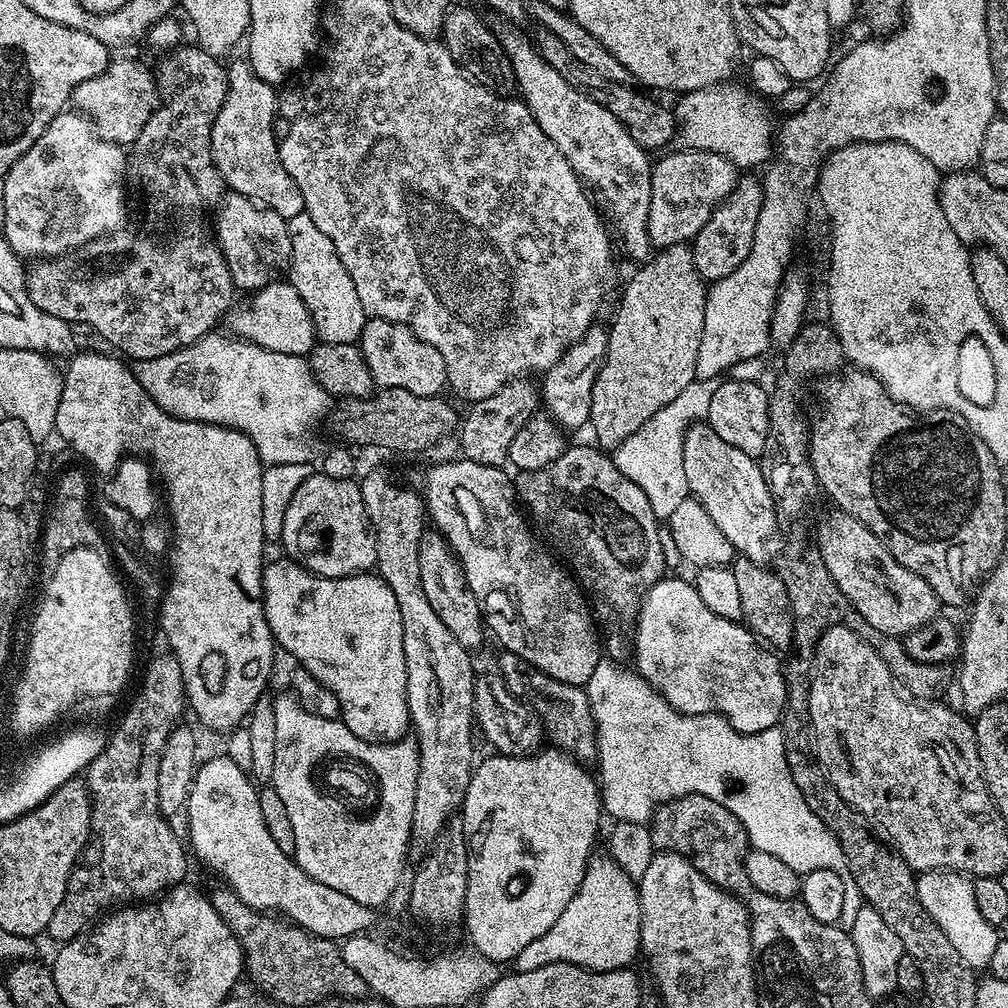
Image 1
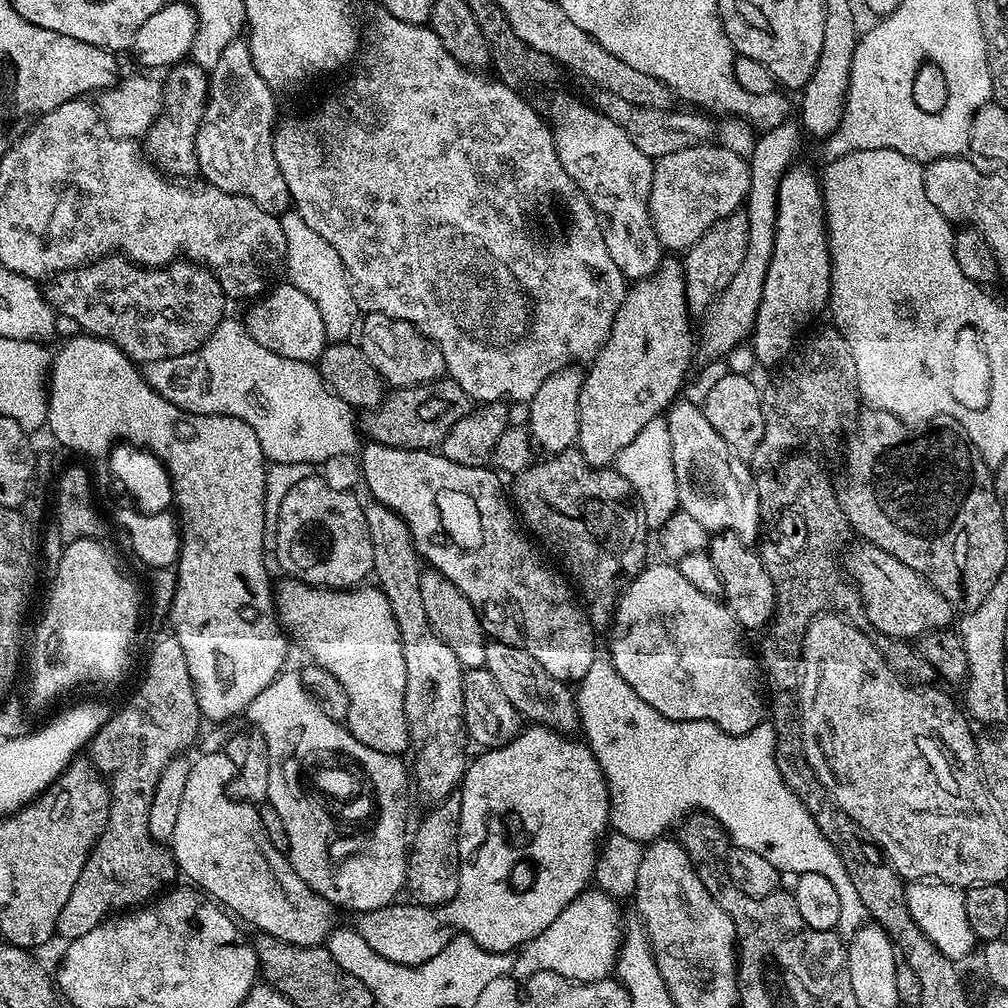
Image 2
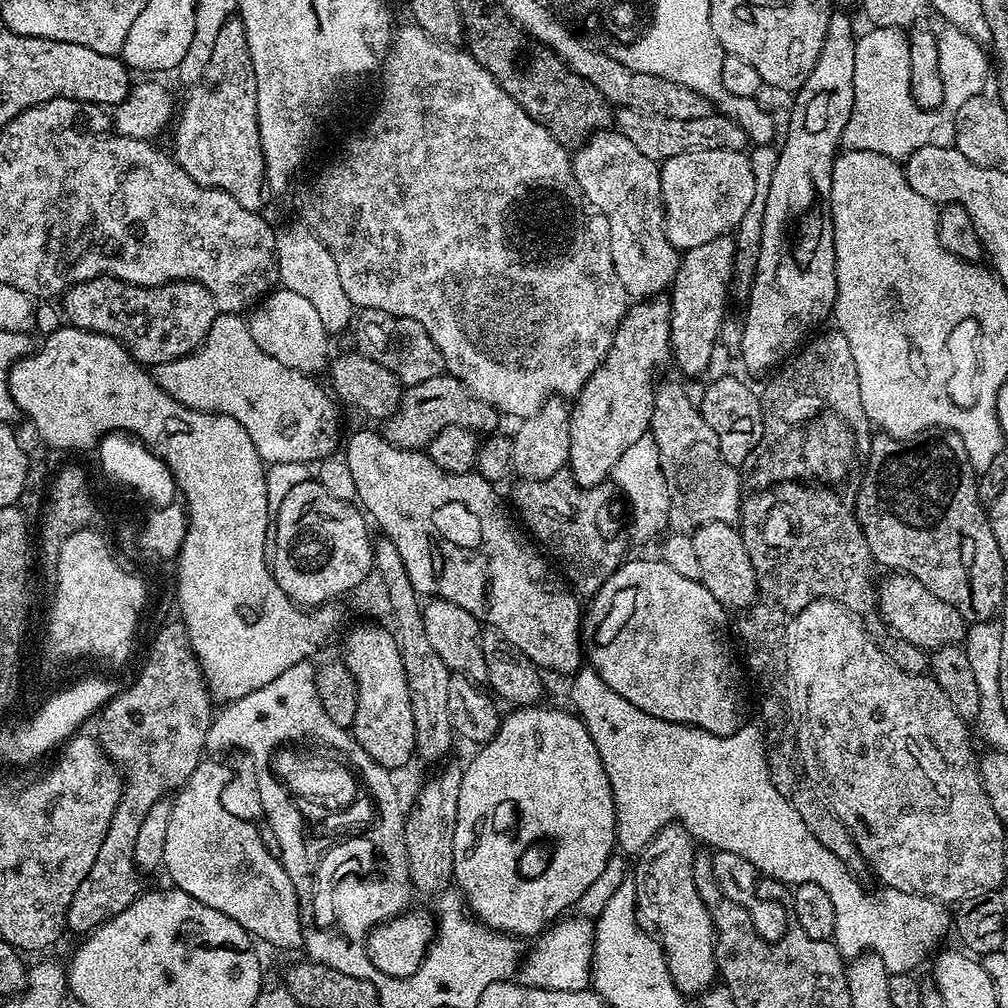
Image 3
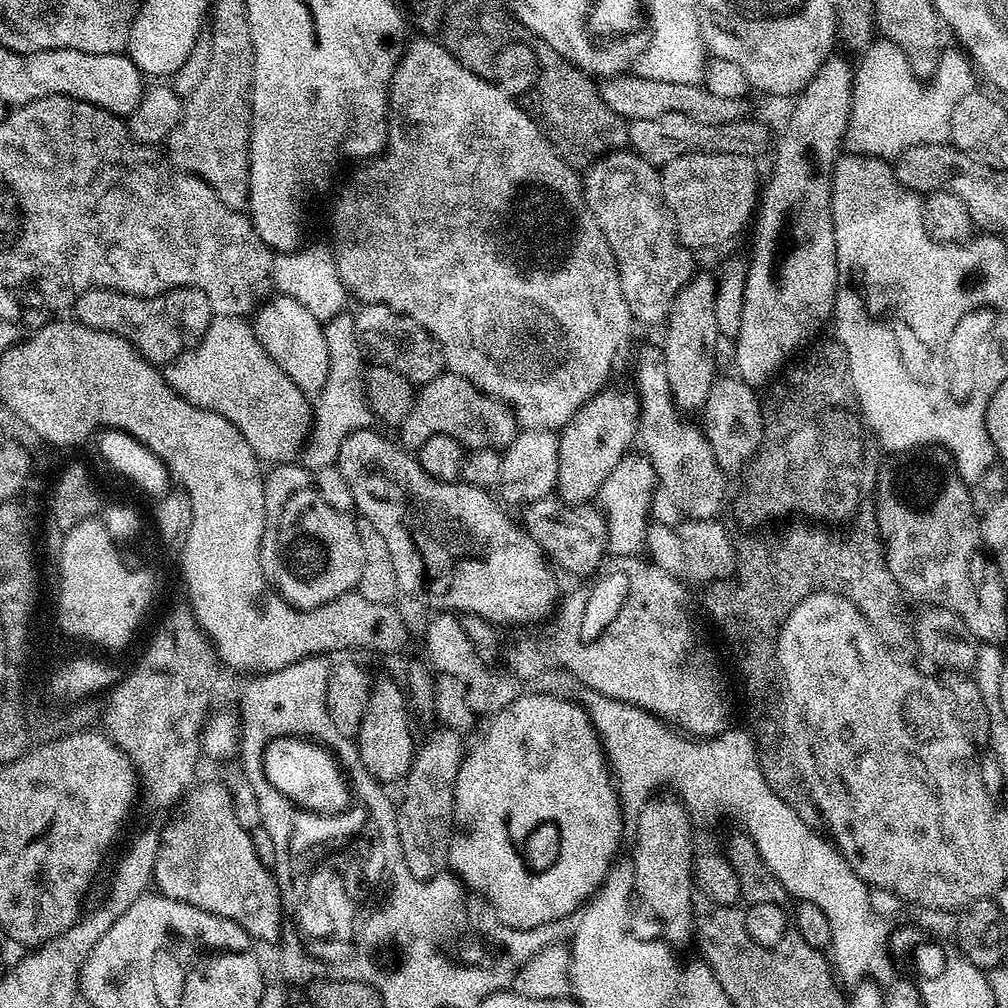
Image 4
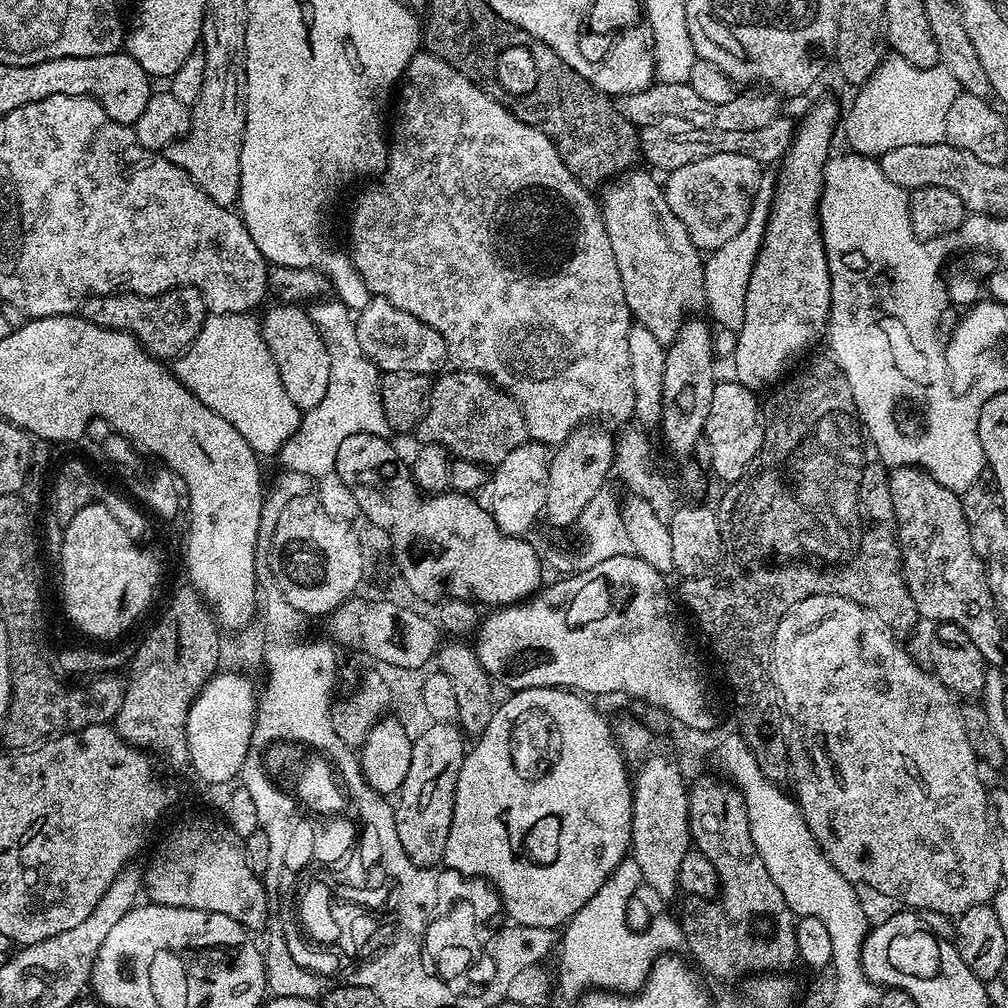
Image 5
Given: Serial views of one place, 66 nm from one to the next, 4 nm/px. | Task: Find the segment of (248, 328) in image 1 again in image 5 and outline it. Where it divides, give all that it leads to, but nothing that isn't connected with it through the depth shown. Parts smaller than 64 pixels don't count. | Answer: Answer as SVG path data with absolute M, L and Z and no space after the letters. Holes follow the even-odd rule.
M285 302L276 305L277 308L270 309L262 318L261 328L266 346L278 366L278 374L282 378L282 386L286 386L290 402L302 410L309 410L326 398L330 381L330 357L323 345L322 335L303 307Z

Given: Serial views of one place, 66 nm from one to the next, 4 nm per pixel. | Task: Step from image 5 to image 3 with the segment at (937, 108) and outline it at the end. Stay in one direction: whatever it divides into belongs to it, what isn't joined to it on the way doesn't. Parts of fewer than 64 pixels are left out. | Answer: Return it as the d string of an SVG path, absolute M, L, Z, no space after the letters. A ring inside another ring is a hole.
M948 26L943 33L939 33L940 42L940 69L944 83L944 96L942 107L939 110L925 110L919 108L912 101L910 94L910 50L908 49L908 36L899 28L873 28L861 35L856 42L854 50L854 110L850 114L850 122L846 122L846 130L842 130L840 147L845 152L866 150L874 154L882 154L891 160L903 161L912 155L914 150L929 144L930 146L949 146L956 139L955 114L970 98L981 95L985 91L984 83L990 80L990 56L987 51L968 35L967 31L956 26Z

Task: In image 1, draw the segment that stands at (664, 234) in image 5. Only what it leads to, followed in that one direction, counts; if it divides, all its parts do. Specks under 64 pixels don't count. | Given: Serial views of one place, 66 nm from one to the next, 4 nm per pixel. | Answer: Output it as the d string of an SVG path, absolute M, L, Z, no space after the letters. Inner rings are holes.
M506 26L510 28L499 29L500 45L512 63L512 69L516 75L516 87L519 99L524 101L524 105L530 110L534 122L542 126L542 134L558 146L560 153L570 162L570 166L576 171L577 176L589 189L597 188L600 196L604 199L604 204L608 207L610 215L616 219L616 232L620 235L620 244L624 247L624 252L635 262L643 262L653 255L654 245L648 234L648 215L650 214L650 186L652 185L652 165L653 161L648 160L649 153L630 134L626 134L626 126L606 110L594 98L590 98L585 92L579 92L550 62L542 58L540 49L536 47L531 39L524 37L519 32L519 27Z

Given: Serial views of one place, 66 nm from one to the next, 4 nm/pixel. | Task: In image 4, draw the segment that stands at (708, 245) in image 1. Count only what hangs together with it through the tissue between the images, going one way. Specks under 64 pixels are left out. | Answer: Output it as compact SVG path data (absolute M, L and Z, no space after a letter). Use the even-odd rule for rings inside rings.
M697 271L674 298L668 311L662 351L666 358L666 374L670 377L672 397L677 408L685 413L703 409L713 384L718 379L716 353L722 344L718 330L718 318L714 318L716 309L717 277L708 272Z

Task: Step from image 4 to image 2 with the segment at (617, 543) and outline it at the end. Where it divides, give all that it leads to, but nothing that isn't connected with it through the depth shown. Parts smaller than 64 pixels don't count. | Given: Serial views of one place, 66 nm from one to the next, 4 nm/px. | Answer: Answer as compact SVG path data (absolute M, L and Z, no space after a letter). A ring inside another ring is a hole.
M659 416L648 422L638 437L616 457L614 467L630 482L636 492L649 527L663 527L663 524L679 509L680 502L667 421Z

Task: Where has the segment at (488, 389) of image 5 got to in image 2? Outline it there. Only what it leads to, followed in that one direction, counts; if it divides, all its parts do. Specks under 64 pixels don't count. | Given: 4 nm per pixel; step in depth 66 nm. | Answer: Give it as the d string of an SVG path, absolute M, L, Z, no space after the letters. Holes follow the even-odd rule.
M451 378L435 380L432 384L419 384L409 388L398 388L389 391L382 403L371 410L365 411L362 416L362 432L368 435L367 439L373 444L385 444L391 448L426 448L435 449L440 441L462 417L468 415L470 401L468 396Z

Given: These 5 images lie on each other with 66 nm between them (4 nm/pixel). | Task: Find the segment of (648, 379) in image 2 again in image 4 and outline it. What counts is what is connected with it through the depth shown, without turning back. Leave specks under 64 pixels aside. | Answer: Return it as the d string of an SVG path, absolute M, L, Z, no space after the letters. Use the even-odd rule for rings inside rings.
M609 386L596 396L591 396L589 400L579 408L570 418L567 426L559 429L558 439L560 442L560 454L558 456L558 474L556 475L555 487L558 491L559 499L566 504L592 504L597 499L600 487L610 472L614 470L624 456L629 454L634 441L638 436L640 426L640 402L636 399L635 391L623 392L620 388Z

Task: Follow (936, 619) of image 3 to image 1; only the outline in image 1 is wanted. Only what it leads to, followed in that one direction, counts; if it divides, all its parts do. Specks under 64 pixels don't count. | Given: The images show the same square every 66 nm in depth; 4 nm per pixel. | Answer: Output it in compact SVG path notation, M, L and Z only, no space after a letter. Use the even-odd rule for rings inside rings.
M841 510L833 511L821 522L820 529L817 532L815 530L814 540L830 578L836 583L837 593L840 596L844 595L856 607L857 614L874 631L881 632L884 638L903 638L909 632L918 630L918 626L932 620L941 611L942 605L932 587L926 582L926 578L899 564L878 537L866 526L862 526L862 522L858 522L858 518Z

